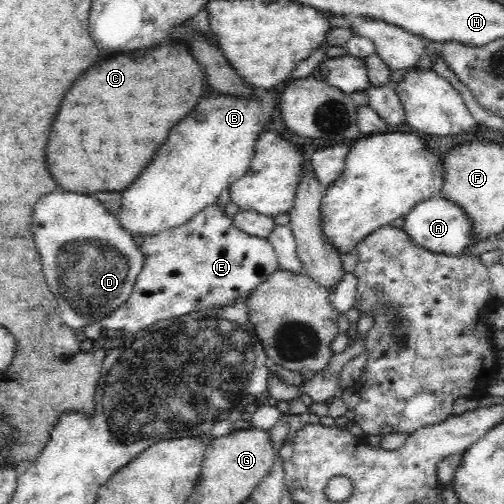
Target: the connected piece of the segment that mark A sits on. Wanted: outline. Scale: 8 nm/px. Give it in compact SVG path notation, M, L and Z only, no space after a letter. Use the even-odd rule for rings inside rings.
M442 196L430 197L415 204L404 216L403 231L410 240L439 255L457 255L467 246L476 243L471 237L471 220L467 219L462 208L455 202L446 200Z

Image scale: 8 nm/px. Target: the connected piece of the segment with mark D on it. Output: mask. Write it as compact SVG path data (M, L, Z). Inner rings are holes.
M56 188L56 192L42 196L34 206L31 229L45 279L59 303L61 318L68 327L84 329L88 324L107 318L116 308L128 301L136 276L144 266L144 253L141 247L134 243L130 232L118 223L118 218L112 216L96 198Z

